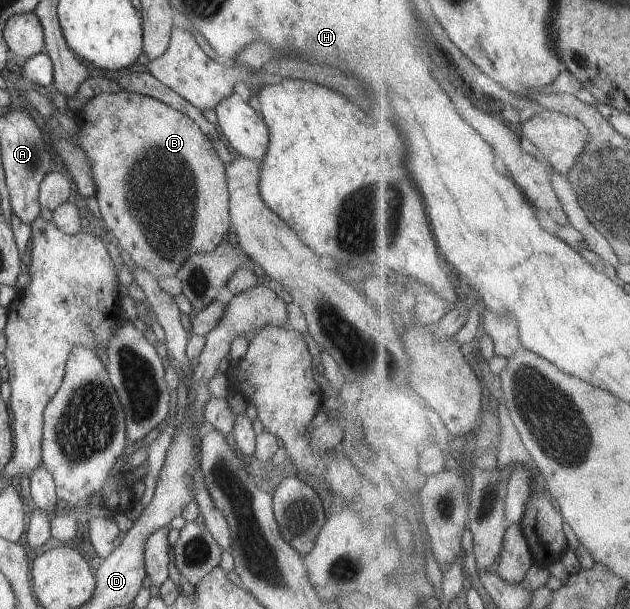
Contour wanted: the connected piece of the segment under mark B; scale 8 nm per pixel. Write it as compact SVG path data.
M123 90L97 94L75 114L79 124L75 140L88 158L100 217L128 265L141 267L156 279L173 277L188 256L215 250L230 227L225 165L195 122L157 99Z

